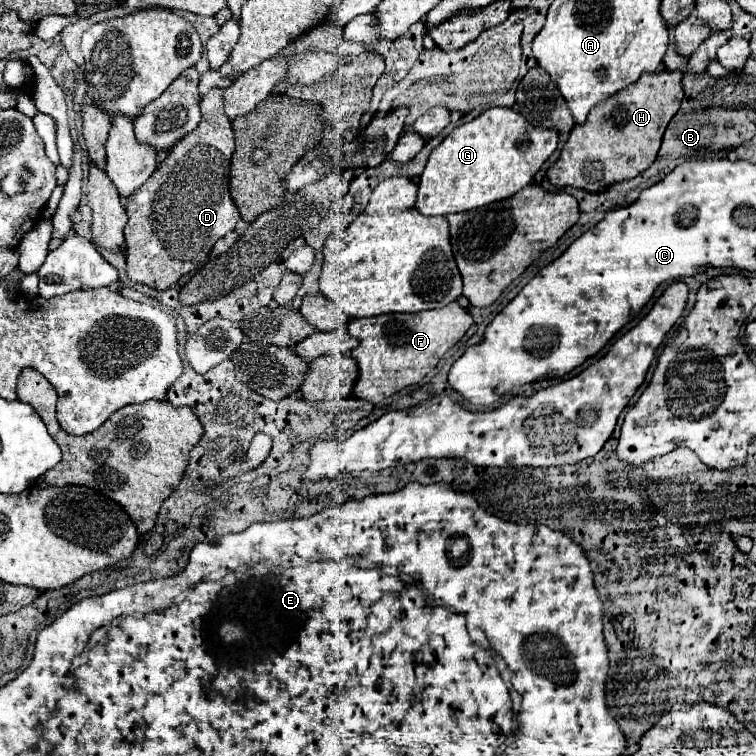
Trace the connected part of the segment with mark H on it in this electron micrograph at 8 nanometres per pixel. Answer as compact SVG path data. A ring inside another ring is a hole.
M648 72L622 88L610 100L596 104L584 124L576 124L556 164L548 168L552 186L574 186L586 192L602 192L612 184L626 182L644 172L656 158L662 134L680 108L682 72Z

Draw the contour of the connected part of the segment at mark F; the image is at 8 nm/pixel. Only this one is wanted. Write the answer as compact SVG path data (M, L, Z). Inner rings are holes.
M458 302L416 314L380 314L376 318L350 320L348 332L360 340L360 344L352 350L358 364L358 380L352 394L360 400L378 404L380 400L418 384L430 370L436 368L446 350L454 346L470 326L472 316Z

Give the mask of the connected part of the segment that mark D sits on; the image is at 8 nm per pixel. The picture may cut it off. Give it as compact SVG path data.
M222 88L210 90L200 108L204 112L198 128L182 138L166 156L166 160L156 168L150 180L138 188L126 206L128 224L124 228L126 236L126 262L128 262L128 276L134 284L146 284L154 290L166 290L174 286L180 276L190 274L198 264L202 264L212 246L218 238L226 236L234 230L236 222L240 220L240 212L230 196L230 158L234 154L234 130L232 122L222 108Z

